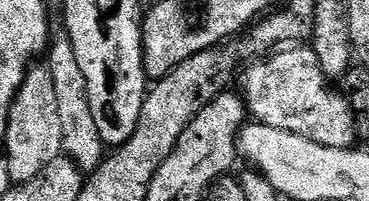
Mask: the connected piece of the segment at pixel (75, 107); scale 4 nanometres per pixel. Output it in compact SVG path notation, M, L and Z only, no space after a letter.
M67 32L51 38L46 50L46 67L50 71L50 79L54 79L54 92L58 99L58 116L62 122L62 143L64 153L82 171L94 171L105 160L106 147L98 135L98 126L94 123L94 114L90 111L90 99L86 95L86 78L82 76L82 67L78 67L78 59L74 55L74 47Z

